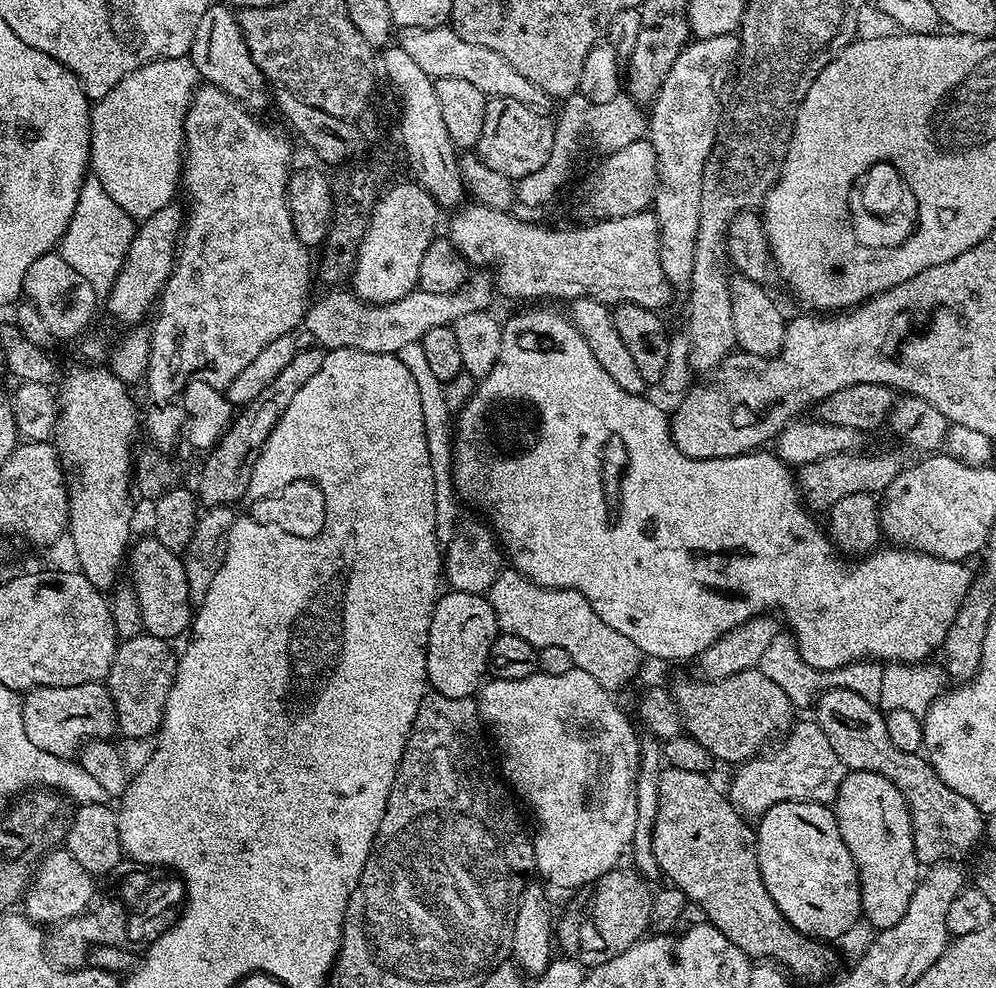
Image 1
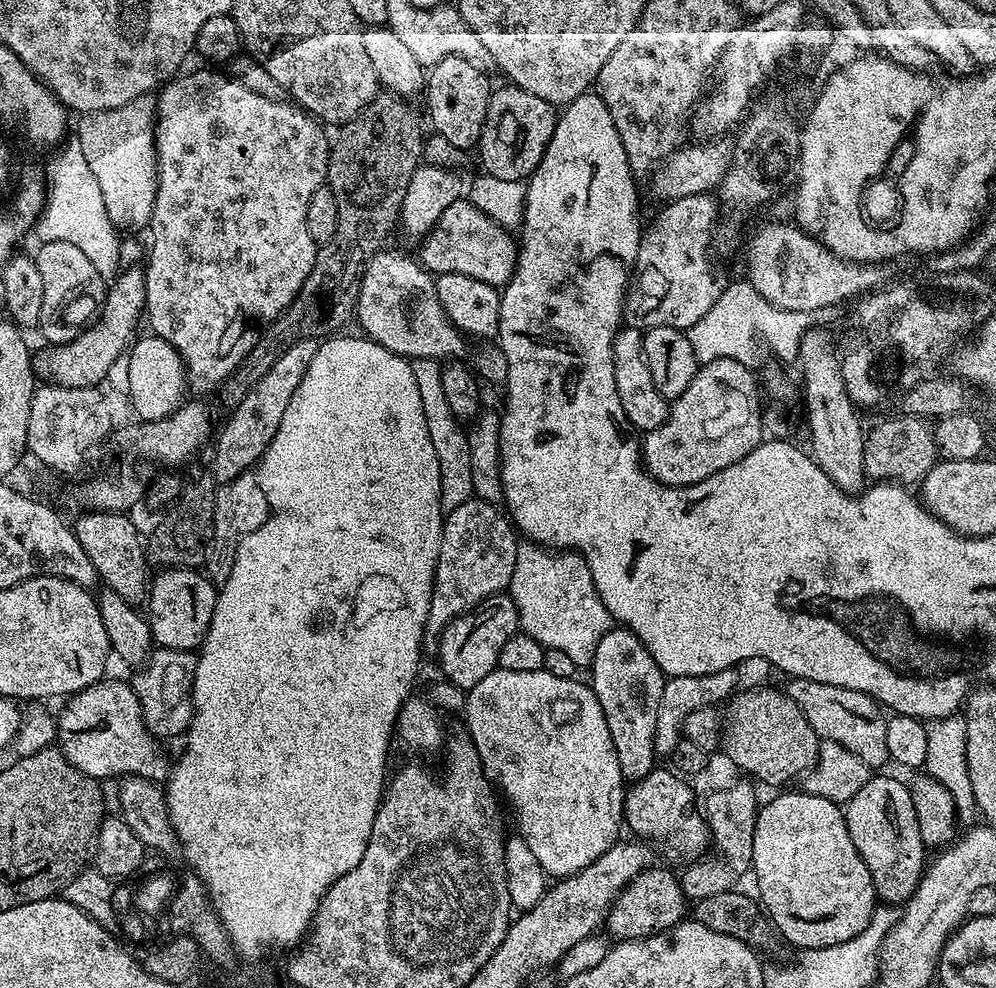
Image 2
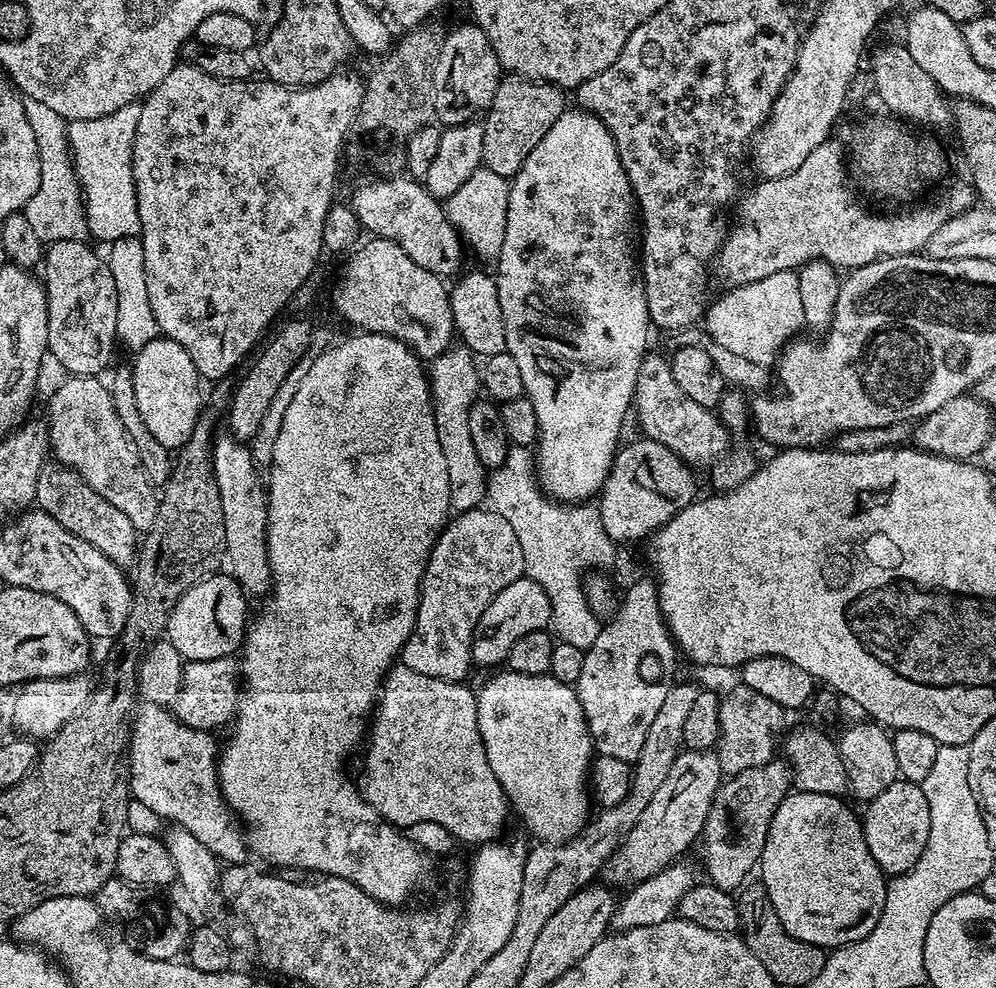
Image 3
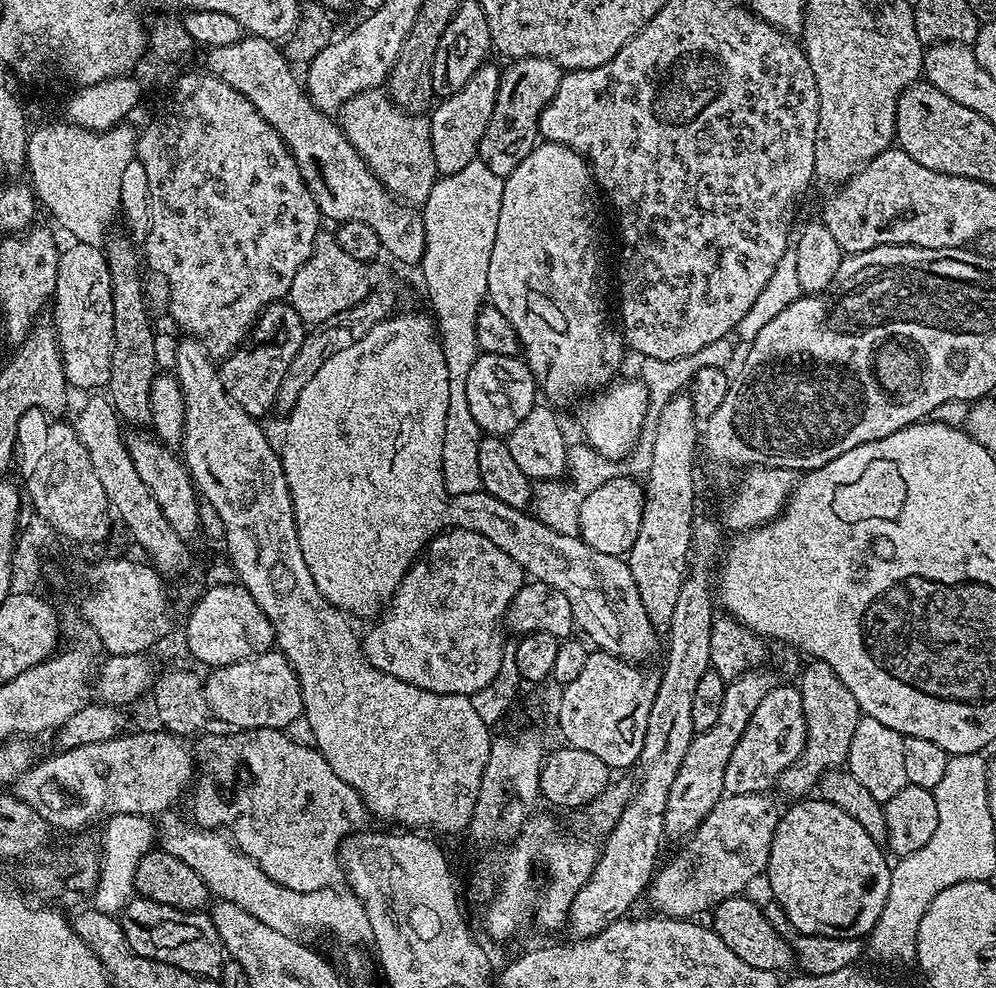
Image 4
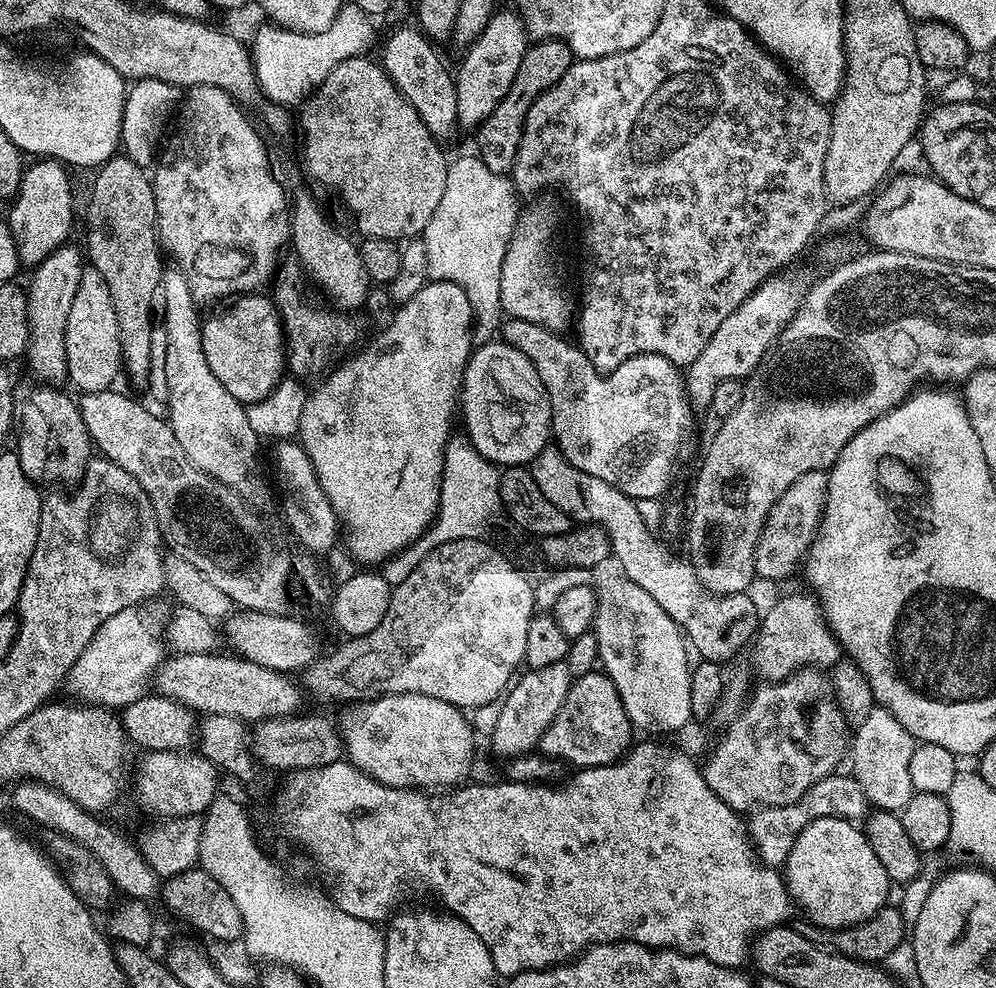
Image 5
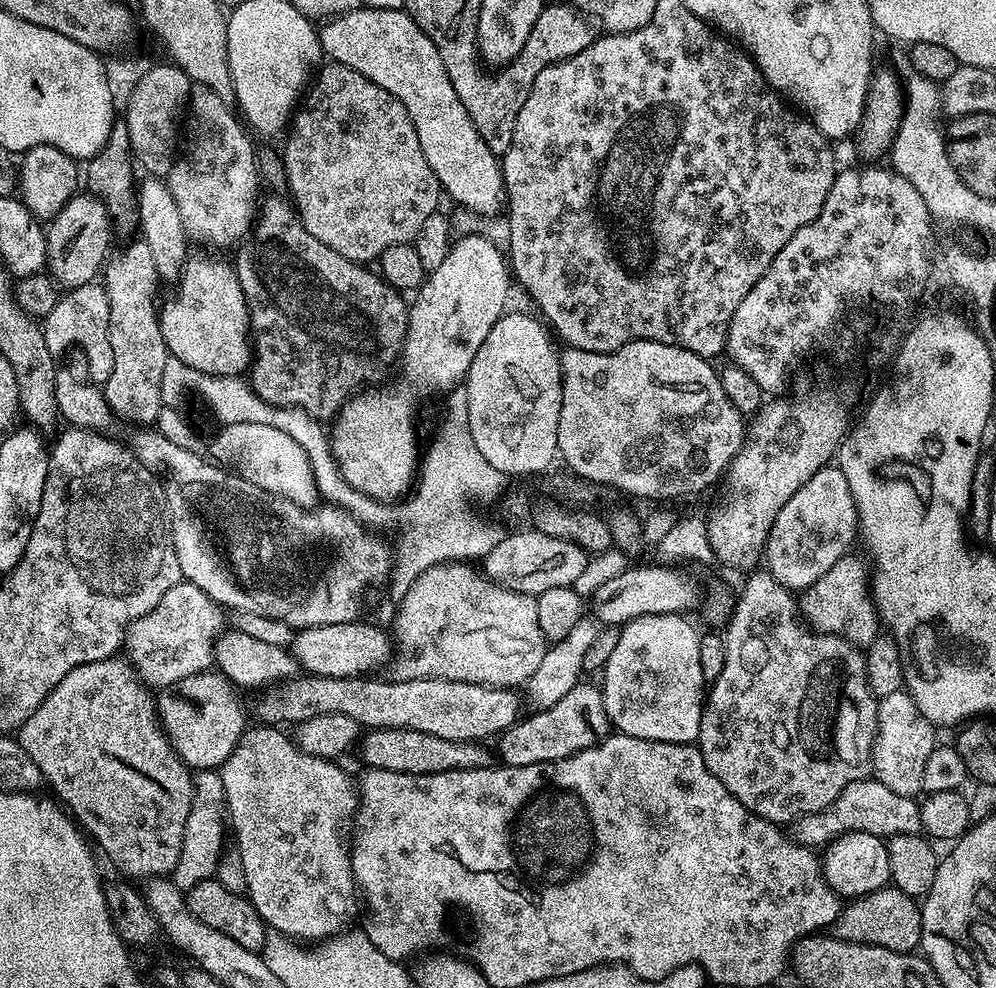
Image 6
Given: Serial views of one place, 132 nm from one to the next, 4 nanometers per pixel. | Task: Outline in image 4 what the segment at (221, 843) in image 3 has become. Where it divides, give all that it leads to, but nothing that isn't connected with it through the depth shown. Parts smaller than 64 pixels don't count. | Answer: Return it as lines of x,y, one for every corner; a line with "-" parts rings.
254,728
251,730
236,730
228,734
232,736
208,735
201,735
195,741
197,744
196,748
194,747
194,760
198,765
198,771
195,773
194,787
190,792
192,801
188,804
189,810
192,811
192,816
190,815
191,823
198,828
219,830
221,833
227,834
242,854
246,854
256,862
266,874
266,878
278,882
278,886
286,886
286,890
313,892
314,890
333,887
337,883
335,880
342,876
340,845
344,843
346,837
357,832
363,832
369,827
370,813
368,807
362,802
360,795
350,786
346,786
346,782
342,782
342,778
338,778
338,774
334,774
334,770
330,770
326,758
322,758
322,754
317,748
308,742
299,744
298,741
291,740
287,731
278,728

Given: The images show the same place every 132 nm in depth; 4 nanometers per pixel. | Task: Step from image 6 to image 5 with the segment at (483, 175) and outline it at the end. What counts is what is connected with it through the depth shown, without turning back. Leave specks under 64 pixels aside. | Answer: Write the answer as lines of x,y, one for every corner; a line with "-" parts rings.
400,28
392,32
384,40
384,49
378,55
378,63
385,75
392,80
398,91
404,95
435,138
448,136
452,128
457,127
456,113
456,82
451,71
444,69
440,56
435,52
433,41
423,32
412,28

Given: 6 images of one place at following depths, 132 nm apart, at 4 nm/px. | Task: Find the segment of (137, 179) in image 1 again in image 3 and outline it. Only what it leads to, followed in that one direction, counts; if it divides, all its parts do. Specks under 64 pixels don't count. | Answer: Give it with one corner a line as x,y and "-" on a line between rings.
134,103
102,118
73,120
68,124
68,150
84,194
84,213
93,241
111,242
140,235
136,183
132,180
132,147
139,117
140,104

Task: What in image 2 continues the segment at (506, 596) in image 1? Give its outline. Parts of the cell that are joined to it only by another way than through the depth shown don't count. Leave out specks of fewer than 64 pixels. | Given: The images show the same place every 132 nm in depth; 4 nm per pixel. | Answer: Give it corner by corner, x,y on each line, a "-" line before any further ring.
517,543
510,595
520,615
520,628
523,632
545,649
553,648
570,654
571,660
580,670
591,665
594,650
598,650
598,642
602,642
604,635
614,627
613,618
598,594
587,562
575,550
549,550
542,544

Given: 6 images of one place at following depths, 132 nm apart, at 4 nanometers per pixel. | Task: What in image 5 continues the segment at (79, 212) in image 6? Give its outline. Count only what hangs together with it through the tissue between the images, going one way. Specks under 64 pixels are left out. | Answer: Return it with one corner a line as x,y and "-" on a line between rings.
72,242
55,248
41,264
31,269
32,281
26,284
28,297
28,351
26,361
35,379
51,382
60,386
68,380
68,363
66,362
64,331
78,282
86,267
85,257

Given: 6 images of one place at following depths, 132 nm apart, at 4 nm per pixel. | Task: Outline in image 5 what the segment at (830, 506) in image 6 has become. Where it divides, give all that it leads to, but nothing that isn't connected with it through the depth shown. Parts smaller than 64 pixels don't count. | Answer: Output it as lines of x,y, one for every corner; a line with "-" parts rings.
807,472
780,495
768,511
768,520
764,523
764,531
760,533
760,541
756,543
754,562
756,576
764,580
784,580
787,576
797,575
803,565
808,547
816,537
820,526
820,518
824,515
824,499
828,497
828,472

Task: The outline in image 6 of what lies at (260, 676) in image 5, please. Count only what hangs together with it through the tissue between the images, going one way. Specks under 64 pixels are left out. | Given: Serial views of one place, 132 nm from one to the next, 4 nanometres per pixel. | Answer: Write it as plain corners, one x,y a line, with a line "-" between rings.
307,675
301,678
293,679
291,682
281,683
279,686
269,687
267,690
259,693
260,701
256,704
257,721
263,722
268,726
280,726
289,724
295,726
304,720
310,718
318,718
318,714
346,714
346,718
354,718
354,722
358,722
361,729
371,730
374,728
409,728
410,730
418,730
422,734
434,734
434,738
446,738
450,742
466,742
467,740
475,740
477,742
488,742
488,739
499,737
500,733
512,727
517,720
521,719
520,700
522,704
522,696
519,691
511,688
492,688
489,684
471,684
470,682
454,682
453,680
393,680
385,678
385,680
372,680
376,678
365,678
363,676
347,676
346,678
330,678
329,676

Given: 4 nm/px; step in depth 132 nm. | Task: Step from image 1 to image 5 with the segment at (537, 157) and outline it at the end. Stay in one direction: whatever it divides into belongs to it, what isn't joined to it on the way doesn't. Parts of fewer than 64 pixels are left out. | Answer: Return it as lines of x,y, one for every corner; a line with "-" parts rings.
541,40
533,43
525,51
510,90
498,101
495,110
481,121
478,131
475,133
475,135
477,134
475,151
482,163
490,170
501,174
511,173
526,110
535,102
541,92
547,90
554,82
558,82
558,78
562,78
562,74
566,74
566,70
573,62
572,52
560,40

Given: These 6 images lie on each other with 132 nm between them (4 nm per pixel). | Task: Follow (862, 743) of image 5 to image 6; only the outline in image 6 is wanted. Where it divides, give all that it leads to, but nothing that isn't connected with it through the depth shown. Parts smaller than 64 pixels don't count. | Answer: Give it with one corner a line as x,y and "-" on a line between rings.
907,691
887,692
879,697
876,705
876,740
872,743
871,775
882,782
882,786
890,786
894,794
915,797
922,789
922,769
926,766
926,758
930,758
932,751
938,747
936,732
937,729
920,713

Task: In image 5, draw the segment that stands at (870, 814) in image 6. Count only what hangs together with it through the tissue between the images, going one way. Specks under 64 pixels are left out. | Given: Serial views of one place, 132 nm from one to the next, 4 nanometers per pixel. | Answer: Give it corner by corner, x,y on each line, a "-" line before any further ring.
833,774
822,778
814,786
810,786
810,790
806,790
806,794
798,798
798,802
773,808
757,808
751,813
750,839
761,864
775,869
784,865
800,831
818,818
842,818
856,822
869,811
870,805
864,796
862,786
858,786
852,775
840,775

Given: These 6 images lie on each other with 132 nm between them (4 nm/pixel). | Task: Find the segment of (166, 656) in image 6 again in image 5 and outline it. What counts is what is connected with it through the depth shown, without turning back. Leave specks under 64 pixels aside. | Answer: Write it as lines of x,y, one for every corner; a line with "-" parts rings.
133,606
126,610
118,610
90,638
86,650
74,662
74,666
66,677
66,687
68,686
69,697
85,704
95,704
109,710
123,710
130,702
142,698
149,691
152,673
160,667
166,656
166,644
162,639
162,624
156,621
156,616
152,612
147,612
147,607

